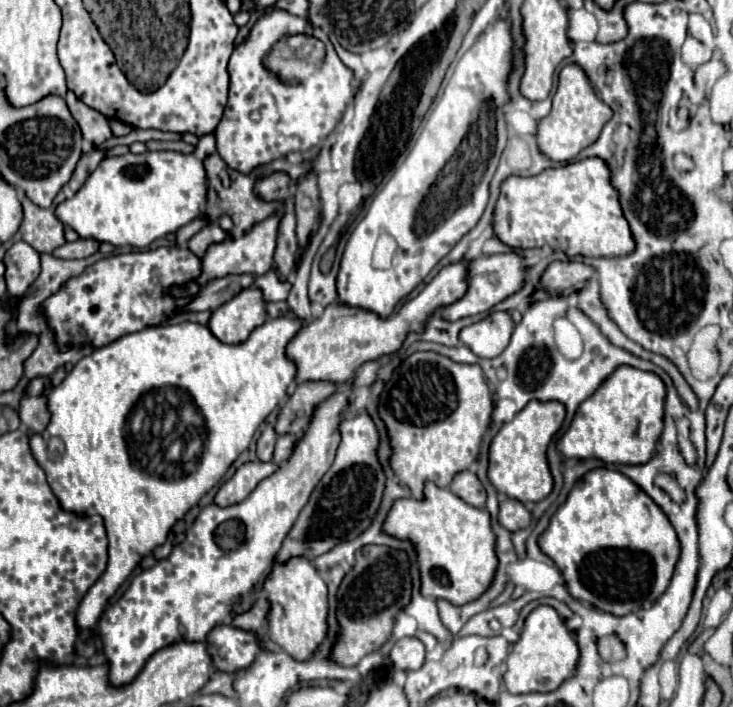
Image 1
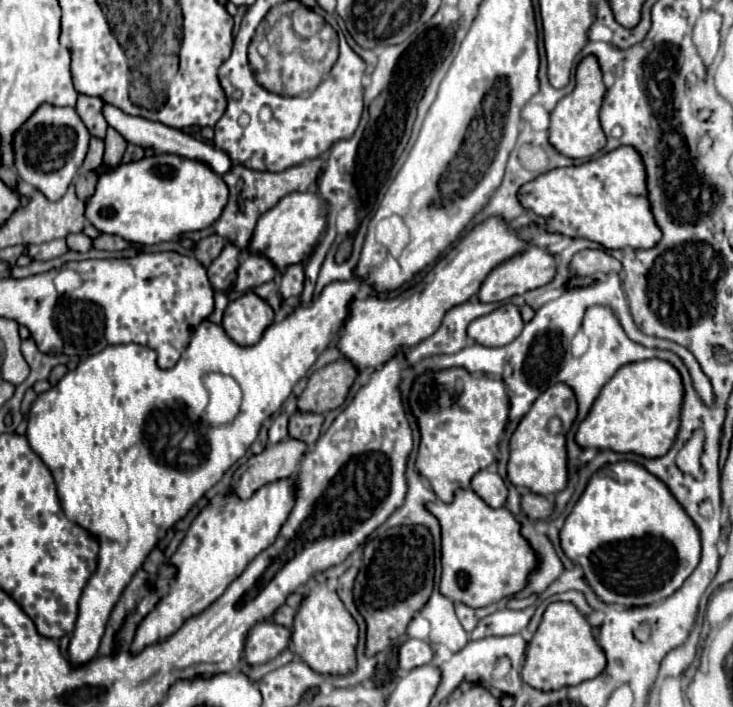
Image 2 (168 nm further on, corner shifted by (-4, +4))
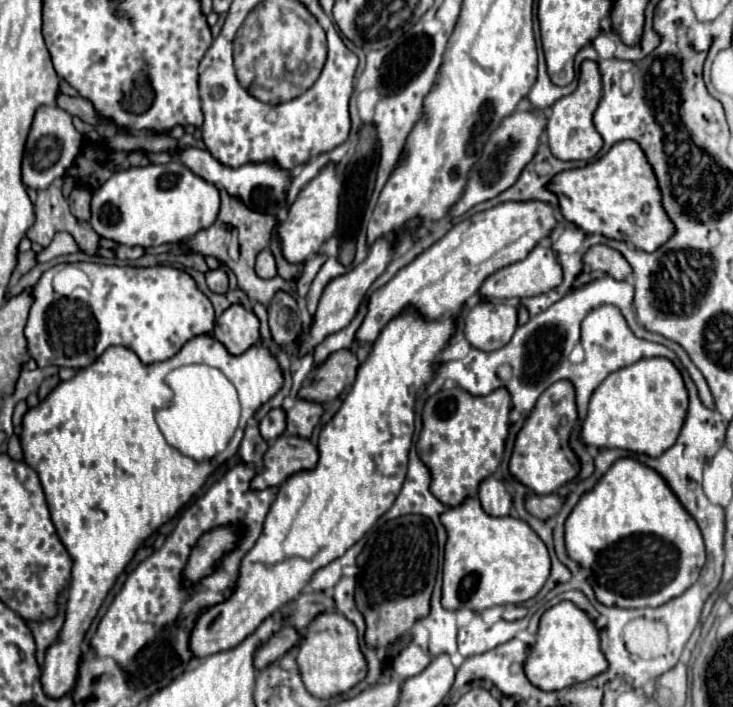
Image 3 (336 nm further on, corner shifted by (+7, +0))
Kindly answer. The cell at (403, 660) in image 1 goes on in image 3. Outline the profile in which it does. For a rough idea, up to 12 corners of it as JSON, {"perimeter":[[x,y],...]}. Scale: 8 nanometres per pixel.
{"perimeter":[[417,644],[395,658],[393,670],[401,680],[423,672],[429,662]]}

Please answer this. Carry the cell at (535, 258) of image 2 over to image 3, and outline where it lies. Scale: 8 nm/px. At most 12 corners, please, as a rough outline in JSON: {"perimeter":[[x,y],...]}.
{"perimeter":[[535,246],[491,274],[479,294],[519,300],[557,288],[555,252]]}

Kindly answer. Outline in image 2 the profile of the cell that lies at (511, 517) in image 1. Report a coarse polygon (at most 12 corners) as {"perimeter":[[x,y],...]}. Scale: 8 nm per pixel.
{"perimeter":[[526,492],[522,510],[534,518],[548,518],[554,510],[552,498]]}

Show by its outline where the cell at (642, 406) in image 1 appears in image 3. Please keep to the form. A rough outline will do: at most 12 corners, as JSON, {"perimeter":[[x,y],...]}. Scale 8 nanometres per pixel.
{"perimeter":[[643,358],[593,392],[581,442],[651,458],[673,446],[687,390]]}

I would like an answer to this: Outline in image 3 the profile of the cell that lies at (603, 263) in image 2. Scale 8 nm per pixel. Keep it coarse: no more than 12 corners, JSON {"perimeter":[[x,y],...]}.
{"perimeter":[[591,246],[583,264],[615,280],[631,274],[627,260],[607,246]]}

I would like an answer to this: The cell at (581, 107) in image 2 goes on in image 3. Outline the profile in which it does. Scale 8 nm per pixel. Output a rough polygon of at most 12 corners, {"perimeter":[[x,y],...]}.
{"perimeter":[[597,62],[549,108],[547,138],[559,160],[589,160],[603,140],[593,126],[601,100]]}

